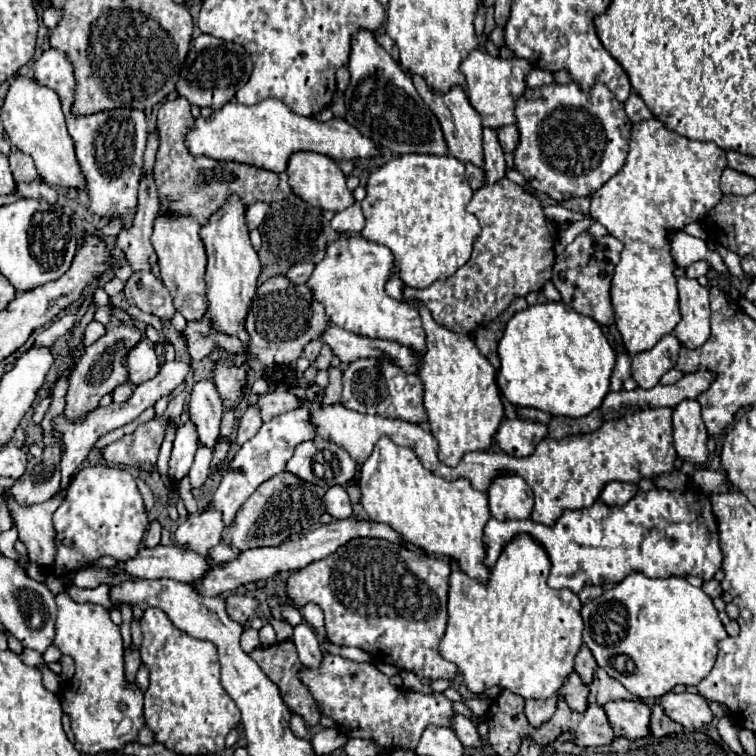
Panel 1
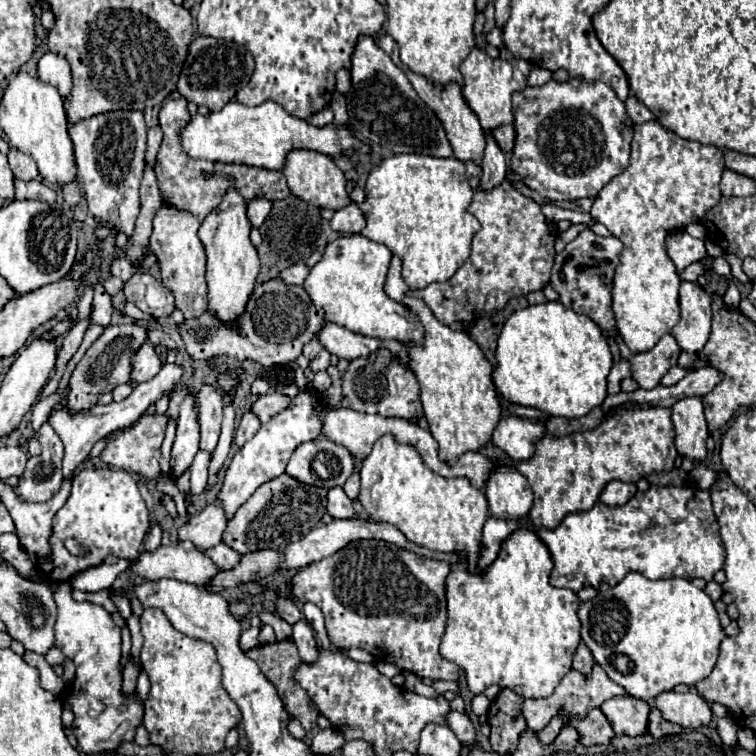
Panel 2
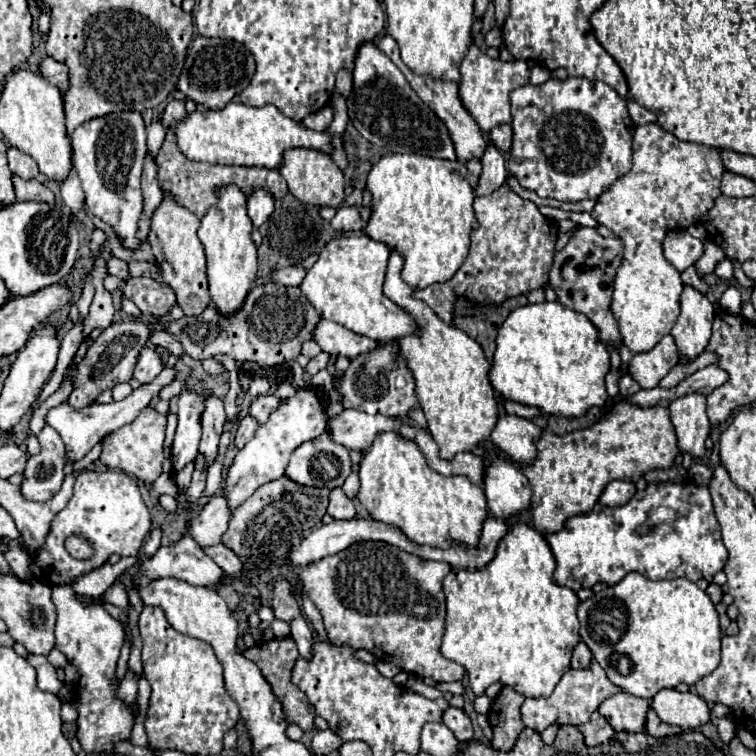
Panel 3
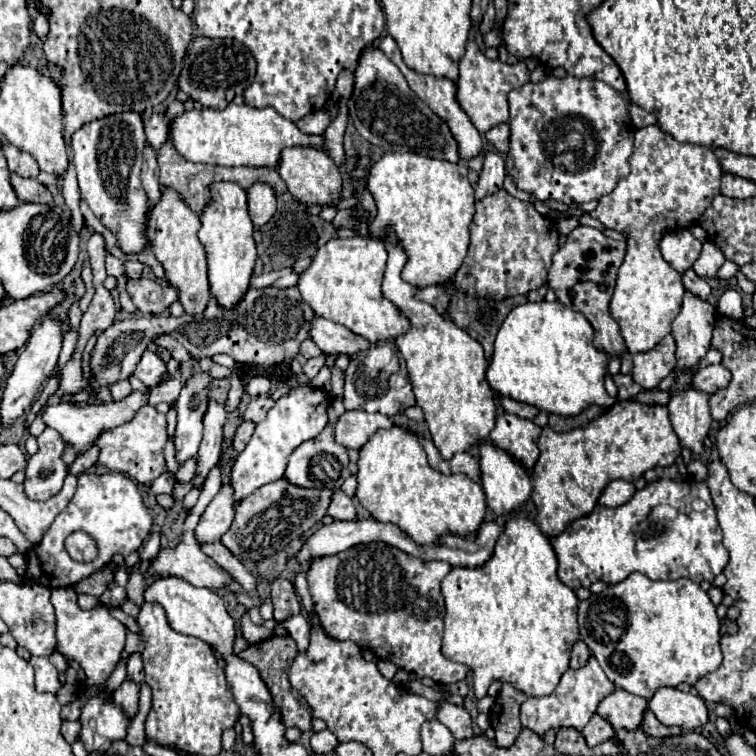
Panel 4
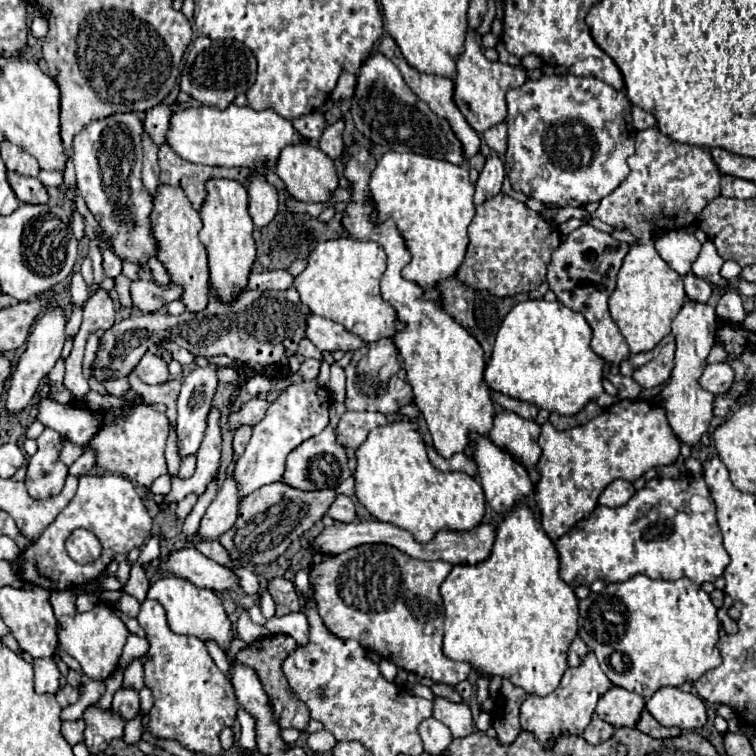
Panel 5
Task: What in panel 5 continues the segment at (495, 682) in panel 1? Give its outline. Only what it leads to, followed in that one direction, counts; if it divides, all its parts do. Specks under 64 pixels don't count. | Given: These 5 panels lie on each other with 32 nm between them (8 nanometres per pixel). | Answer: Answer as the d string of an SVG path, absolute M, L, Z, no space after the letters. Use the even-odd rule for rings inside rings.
M518 506L514 508L512 512L508 512L504 516L504 520L496 526L496 542L494 542L494 548L492 548L492 554L488 560L476 564L476 566L466 566L466 564L460 564L460 566L454 566L452 572L446 576L446 580L442 582L442 588L440 588L440 594L444 598L444 610L446 610L446 620L444 620L444 646L442 646L442 652L450 658L450 660L456 660L456 662L468 662L476 672L478 672L478 682L476 682L476 698L478 698L478 704L482 704L486 698L488 698L488 684L494 676L502 676L506 680L510 680L512 684L516 684L518 688L526 690L528 694L534 694L534 696L546 696L550 694L552 690L558 688L560 684L560 678L562 674L566 672L568 668L568 648L572 644L572 640L576 638L578 634L578 598L574 594L574 590L562 582L562 578L558 576L558 568L560 568L560 562L558 562L558 552L554 548L554 542L548 538L548 534L542 530L538 518L532 514L530 508L526 506Z

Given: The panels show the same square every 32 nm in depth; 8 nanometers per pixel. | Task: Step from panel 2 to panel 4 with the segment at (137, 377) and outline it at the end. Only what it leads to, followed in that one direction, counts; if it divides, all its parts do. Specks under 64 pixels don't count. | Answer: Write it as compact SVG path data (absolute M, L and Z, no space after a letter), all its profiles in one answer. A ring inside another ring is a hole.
M146 348L138 366L136 366L136 370L134 370L134 376L140 382L144 382L146 386L154 386L160 380L160 376L164 374L164 370L166 370L166 364L154 352L154 348Z

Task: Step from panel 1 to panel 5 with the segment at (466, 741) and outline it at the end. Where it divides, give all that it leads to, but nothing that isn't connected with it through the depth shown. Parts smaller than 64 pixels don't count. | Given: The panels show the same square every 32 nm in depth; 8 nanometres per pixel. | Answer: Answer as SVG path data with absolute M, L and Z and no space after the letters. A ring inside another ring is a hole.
M436 698L434 700L434 718L446 724L452 732L454 738L464 738L472 734L472 714L470 708L462 704L454 704L446 698Z

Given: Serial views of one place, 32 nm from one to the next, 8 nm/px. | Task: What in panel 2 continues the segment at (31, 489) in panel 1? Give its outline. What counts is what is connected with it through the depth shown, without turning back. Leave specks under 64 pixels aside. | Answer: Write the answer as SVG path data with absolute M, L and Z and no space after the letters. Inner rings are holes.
M48 420L40 428L40 444L42 454L28 460L26 470L20 476L18 486L14 488L14 492L24 502L46 502L62 486L64 444L54 428L48 424Z

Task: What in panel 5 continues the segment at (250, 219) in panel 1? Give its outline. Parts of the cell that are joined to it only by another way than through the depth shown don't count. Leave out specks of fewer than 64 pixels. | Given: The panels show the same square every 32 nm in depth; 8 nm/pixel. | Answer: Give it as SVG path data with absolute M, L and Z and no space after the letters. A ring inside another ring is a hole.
M258 166L248 186L248 210L254 226L266 226L278 212L278 192L262 176L264 166Z

